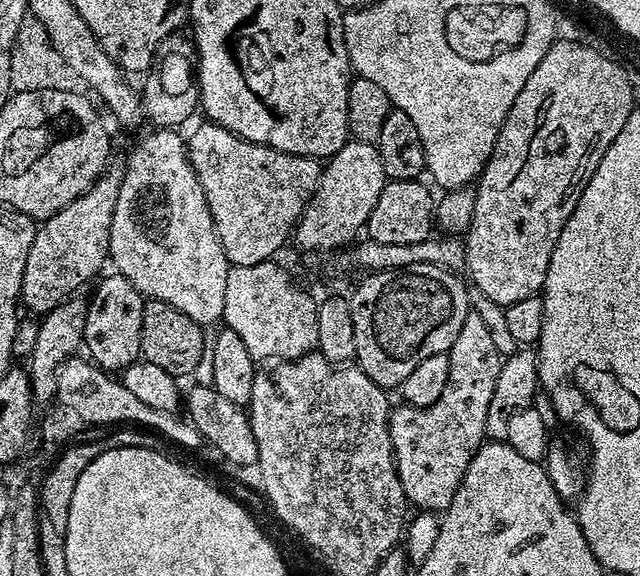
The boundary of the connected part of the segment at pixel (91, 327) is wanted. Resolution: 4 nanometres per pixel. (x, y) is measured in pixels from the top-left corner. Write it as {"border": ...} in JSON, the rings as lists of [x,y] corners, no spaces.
{"border":[[[111,274],[96,288],[96,293],[91,293],[86,314],[86,326],[84,327],[83,347],[88,348],[87,355],[93,364],[103,368],[109,373],[116,374],[128,368],[131,364],[141,359],[140,335],[142,334],[142,310],[144,309],[145,297],[133,286],[129,280],[119,274]]]}

